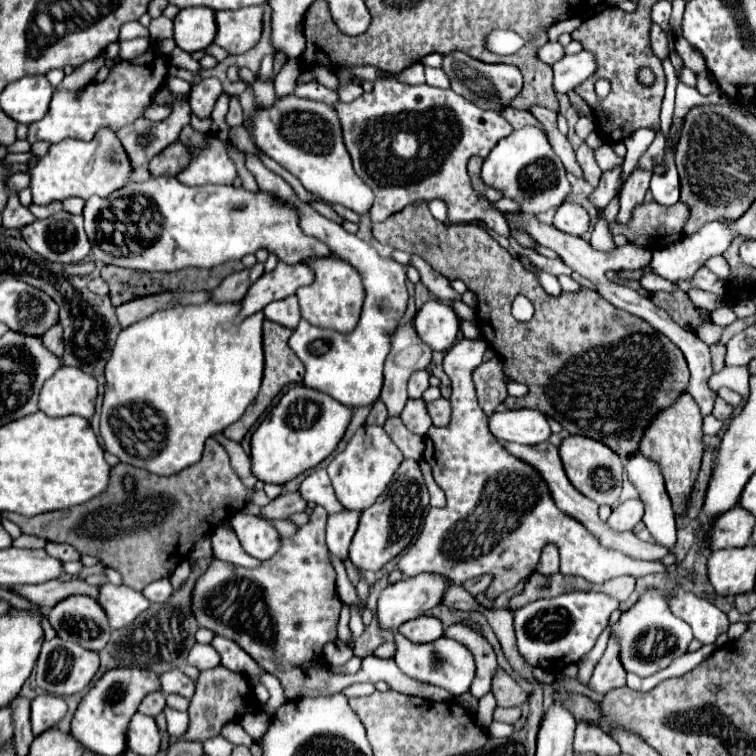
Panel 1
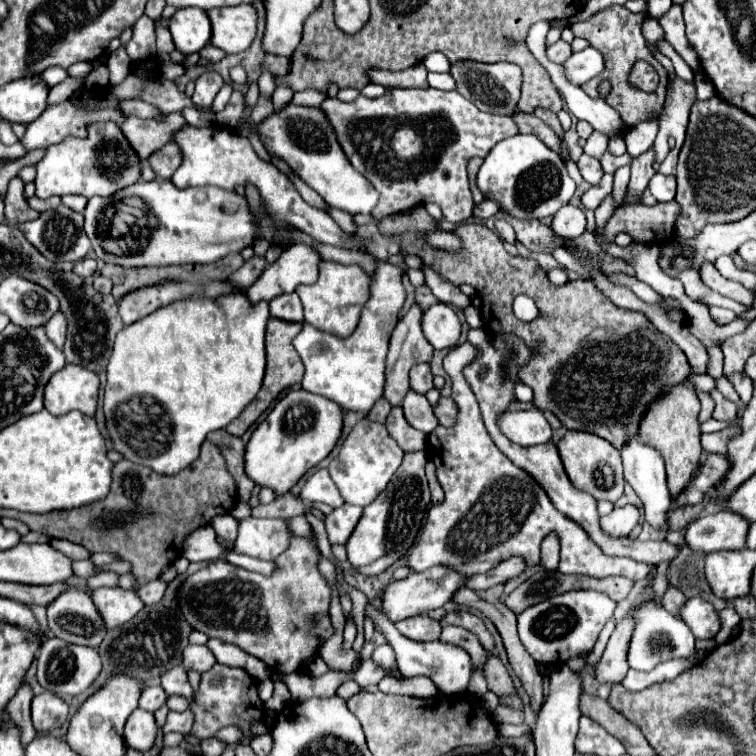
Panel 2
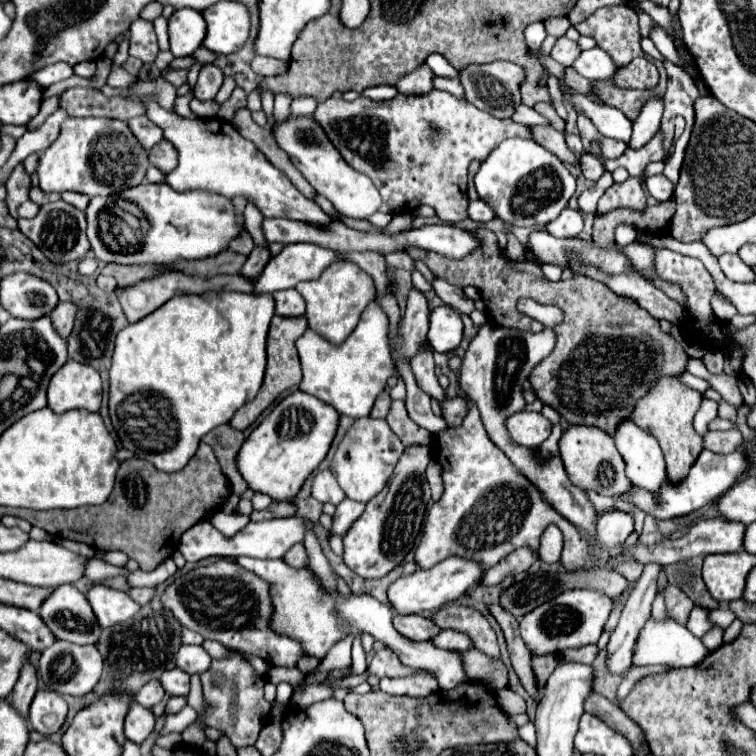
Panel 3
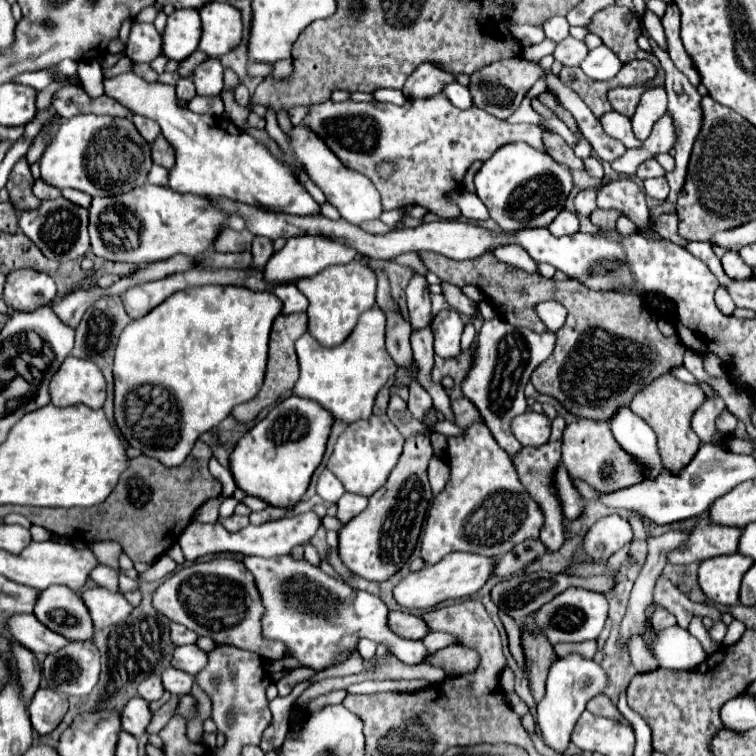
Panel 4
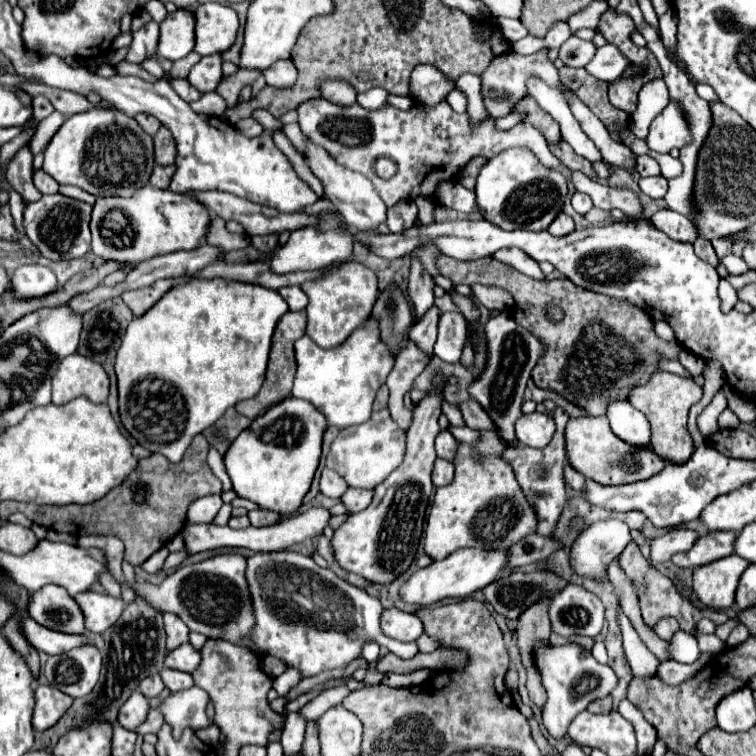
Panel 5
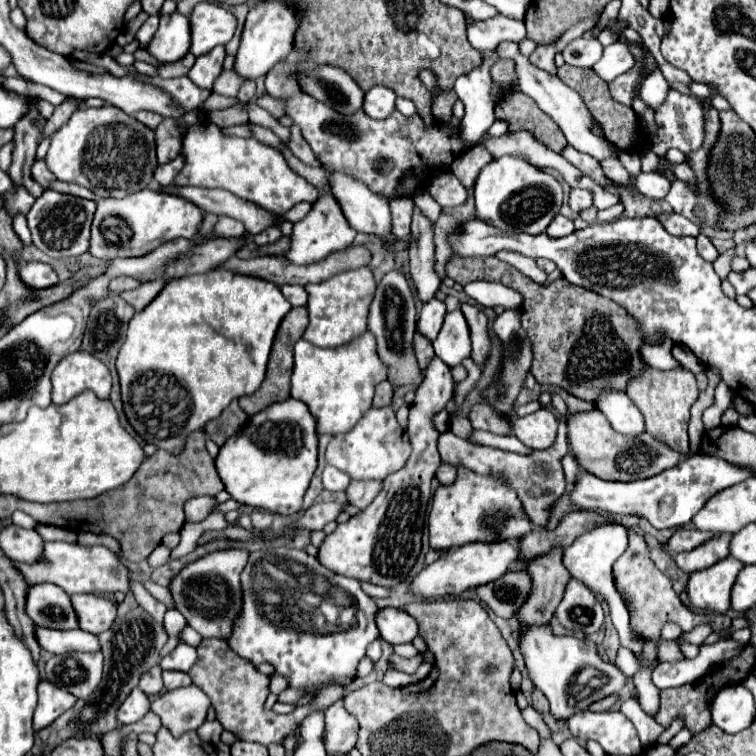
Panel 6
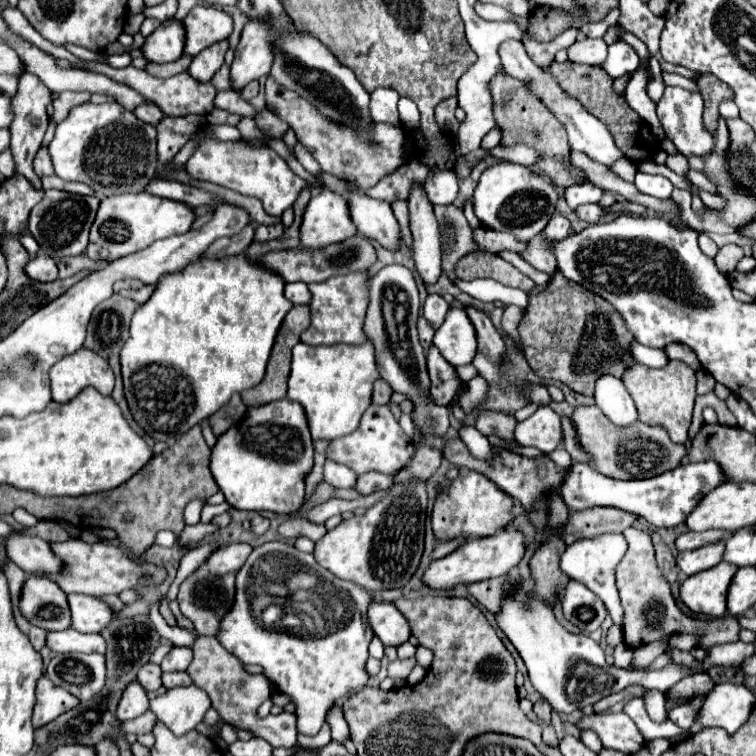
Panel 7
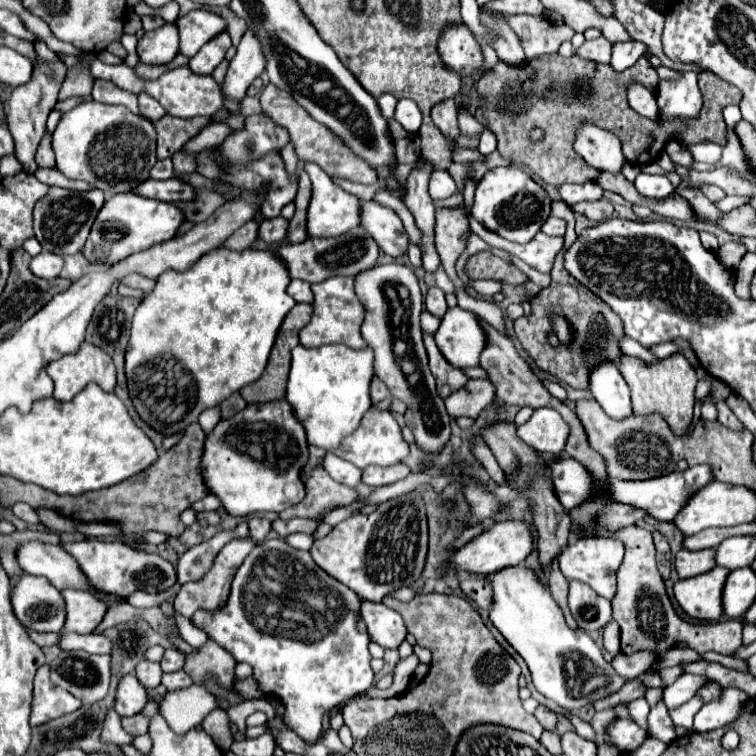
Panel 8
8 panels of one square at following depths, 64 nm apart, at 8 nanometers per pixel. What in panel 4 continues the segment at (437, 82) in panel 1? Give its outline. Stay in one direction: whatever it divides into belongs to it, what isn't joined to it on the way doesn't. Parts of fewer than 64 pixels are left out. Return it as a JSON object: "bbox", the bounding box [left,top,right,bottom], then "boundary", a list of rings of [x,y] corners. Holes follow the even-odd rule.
{"bbox":[444,82,472,108],"boundary":[[[458,82],[446,84],[446,86],[444,86],[444,94],[452,100],[454,106],[460,106],[460,108],[470,108],[470,106],[472,106],[472,98],[470,98],[468,88],[464,88],[464,86],[458,84]]]}

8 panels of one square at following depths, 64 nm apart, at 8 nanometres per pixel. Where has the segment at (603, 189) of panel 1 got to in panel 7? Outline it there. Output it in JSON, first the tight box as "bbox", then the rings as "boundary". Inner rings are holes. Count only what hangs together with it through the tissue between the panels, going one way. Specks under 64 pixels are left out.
{"bbox":[566,182,602,210],"boundary":[[[582,182],[582,184],[566,188],[566,202],[572,210],[576,210],[580,204],[598,202],[600,196],[602,196],[602,190],[596,188],[594,184],[590,184],[590,182]]]}

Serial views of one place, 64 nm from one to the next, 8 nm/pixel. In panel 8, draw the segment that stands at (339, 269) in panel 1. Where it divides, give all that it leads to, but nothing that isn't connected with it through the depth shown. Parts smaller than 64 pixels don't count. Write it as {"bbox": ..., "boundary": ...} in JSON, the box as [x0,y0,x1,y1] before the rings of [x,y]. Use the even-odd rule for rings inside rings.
{"bbox":[300,276,364,348],"boundary":[[[334,276],[320,284],[312,284],[314,292],[314,314],[306,328],[300,330],[300,344],[306,348],[316,348],[322,344],[346,344],[350,348],[364,348],[364,338],[360,336],[360,324],[364,320],[364,306],[354,294],[352,276]]]}

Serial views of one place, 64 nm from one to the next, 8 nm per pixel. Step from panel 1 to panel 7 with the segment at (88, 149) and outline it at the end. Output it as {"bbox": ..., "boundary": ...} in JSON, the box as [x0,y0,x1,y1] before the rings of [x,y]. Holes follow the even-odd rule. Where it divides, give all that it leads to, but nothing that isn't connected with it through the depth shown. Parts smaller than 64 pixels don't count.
{"bbox":[48,104,156,198],"boundary":[[[80,104],[68,118],[56,126],[54,140],[48,146],[56,176],[62,180],[88,184],[98,198],[142,192],[156,174],[156,128],[138,120],[120,104]]]}

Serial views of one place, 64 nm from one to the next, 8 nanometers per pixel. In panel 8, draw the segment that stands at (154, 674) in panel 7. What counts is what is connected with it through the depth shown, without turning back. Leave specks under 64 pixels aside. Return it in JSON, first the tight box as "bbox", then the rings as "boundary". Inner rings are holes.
{"bbox":[136,660,162,688],"boundary":[[[142,660],[138,666],[136,666],[136,678],[140,680],[140,684],[144,688],[156,688],[160,684],[160,678],[162,678],[162,668],[160,664],[156,662],[148,662],[148,660]]]}

